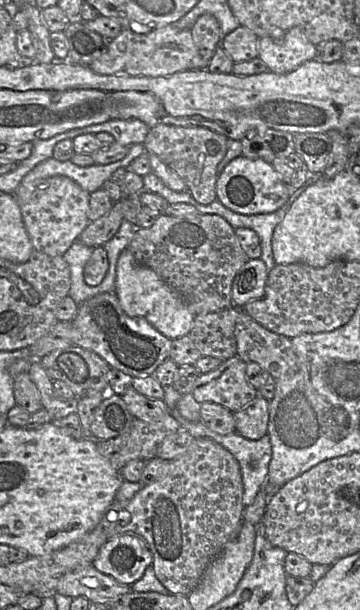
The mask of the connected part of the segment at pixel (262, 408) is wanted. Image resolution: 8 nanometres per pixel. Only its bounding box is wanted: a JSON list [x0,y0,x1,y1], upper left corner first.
[234,395,269,440]

